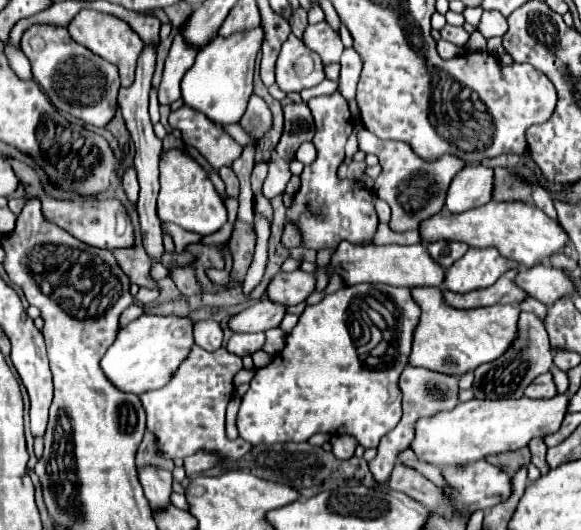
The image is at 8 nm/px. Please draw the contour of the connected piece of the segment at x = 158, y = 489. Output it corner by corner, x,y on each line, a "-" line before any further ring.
145,466
139,470
139,480
141,486
145,490
145,496
151,504
151,508
155,512
165,510
171,504
171,472
165,472
161,468
153,468
153,466

